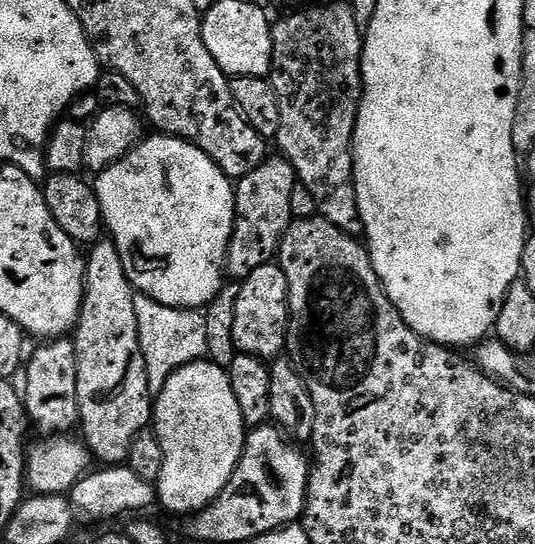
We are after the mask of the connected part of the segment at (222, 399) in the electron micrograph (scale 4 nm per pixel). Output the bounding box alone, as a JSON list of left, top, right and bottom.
[153,361,249,517]

